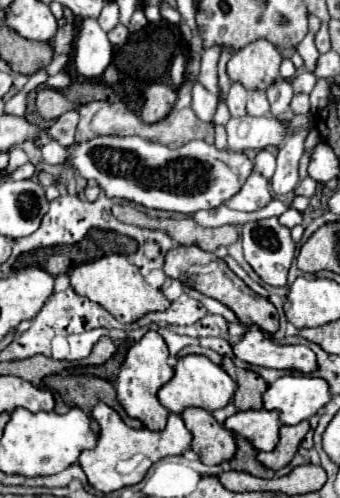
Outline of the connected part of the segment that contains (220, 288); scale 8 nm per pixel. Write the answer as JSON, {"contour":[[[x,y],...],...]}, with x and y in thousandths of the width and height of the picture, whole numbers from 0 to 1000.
{"contour":[[[518,494],[488,510],[482,546],[494,558],[535,562],[541,570],[559,566],[565,578],[594,586],[600,594],[635,598],[641,606],[665,610],[718,655],[759,655],[765,663],[806,671],[818,663],[818,627],[812,618],[771,594],[747,590],[671,534],[659,522],[635,518],[624,506],[606,506],[582,494]]]}

